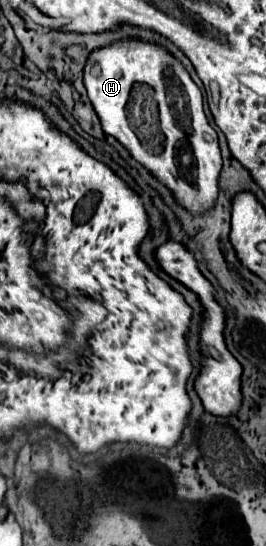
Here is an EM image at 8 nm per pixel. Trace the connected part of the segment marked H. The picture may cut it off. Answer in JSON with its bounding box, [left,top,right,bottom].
[84,38,222,214]

